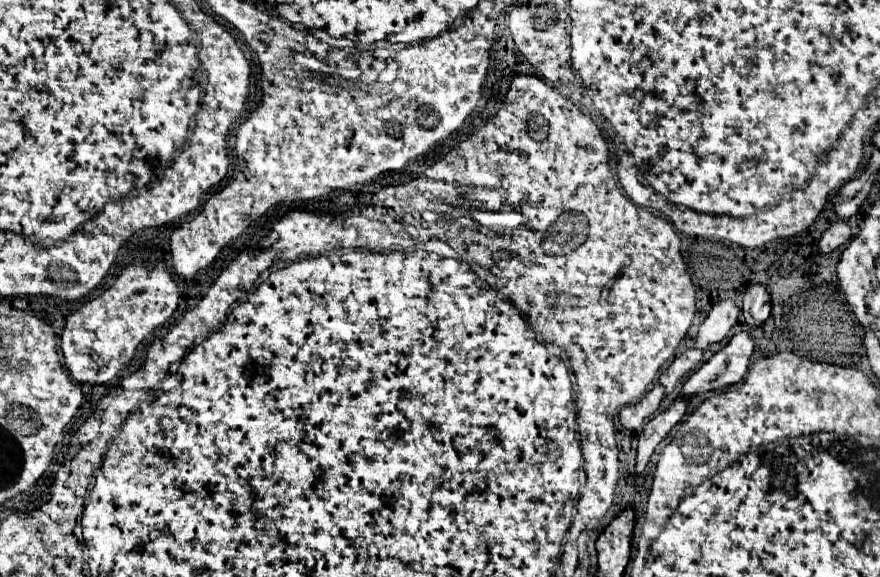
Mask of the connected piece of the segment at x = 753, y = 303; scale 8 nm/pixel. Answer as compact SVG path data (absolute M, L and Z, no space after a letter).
M752 285L744 293L742 315L748 325L762 325L770 317L770 291L764 285Z

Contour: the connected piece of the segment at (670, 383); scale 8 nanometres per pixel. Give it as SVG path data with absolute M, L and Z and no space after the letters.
M688 349L682 355L678 355L672 361L672 365L660 375L660 383L666 387L666 393L670 395L676 389L678 381L684 375L688 375L690 371L694 371L702 363L702 359L704 359L704 351L700 351L700 349Z

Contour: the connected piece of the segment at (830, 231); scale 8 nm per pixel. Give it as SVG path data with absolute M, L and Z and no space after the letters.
M838 221L822 233L818 245L820 245L822 253L830 253L830 251L846 245L850 239L852 239L852 227L846 221Z

